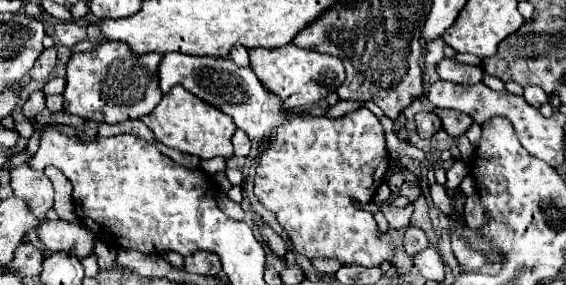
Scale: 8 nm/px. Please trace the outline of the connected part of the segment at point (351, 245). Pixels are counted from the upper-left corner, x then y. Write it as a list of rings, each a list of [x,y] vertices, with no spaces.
[[[167,53],[159,63],[159,89],[165,95],[177,83],[181,83],[199,99],[227,113],[233,119],[233,123],[249,135],[249,139],[261,139],[265,135],[275,137],[275,141],[259,145],[261,157],[255,175],[255,195],[269,211],[277,215],[277,221],[287,231],[297,253],[305,255],[307,259],[331,257],[343,265],[357,263],[363,267],[379,267],[383,261],[391,261],[393,247],[389,235],[379,235],[373,215],[363,209],[363,205],[367,205],[373,199],[377,187],[385,181],[383,177],[389,171],[385,131],[379,119],[369,109],[361,107],[353,113],[337,117],[337,121],[329,117],[303,117],[293,113],[289,113],[287,117],[287,111],[281,109],[281,101],[277,101],[277,95],[261,87],[251,67],[237,67],[231,59],[209,59],[189,57],[183,53]]]

